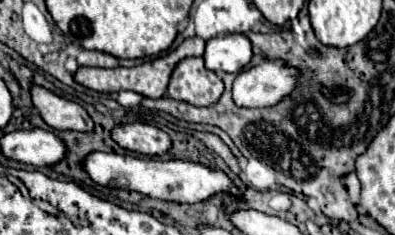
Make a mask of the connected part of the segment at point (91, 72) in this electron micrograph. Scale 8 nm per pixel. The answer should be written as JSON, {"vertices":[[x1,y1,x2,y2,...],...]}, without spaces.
{"vertices":[[190,37,190,39,184,39,174,51,150,61,150,63,142,63,136,67,114,67,114,69,98,69,98,67,80,67,76,73,74,73,74,79,88,87,88,89,94,89,98,93,118,93,122,89,128,89,128,91,136,91,144,97,150,97,150,99,158,99,158,97,164,97,166,95,166,89,168,89,168,83,170,83,170,77,172,77,172,71,174,67,186,59,186,57,194,57,194,55,204,55,204,47,206,47,206,41,200,39,200,37]]}

